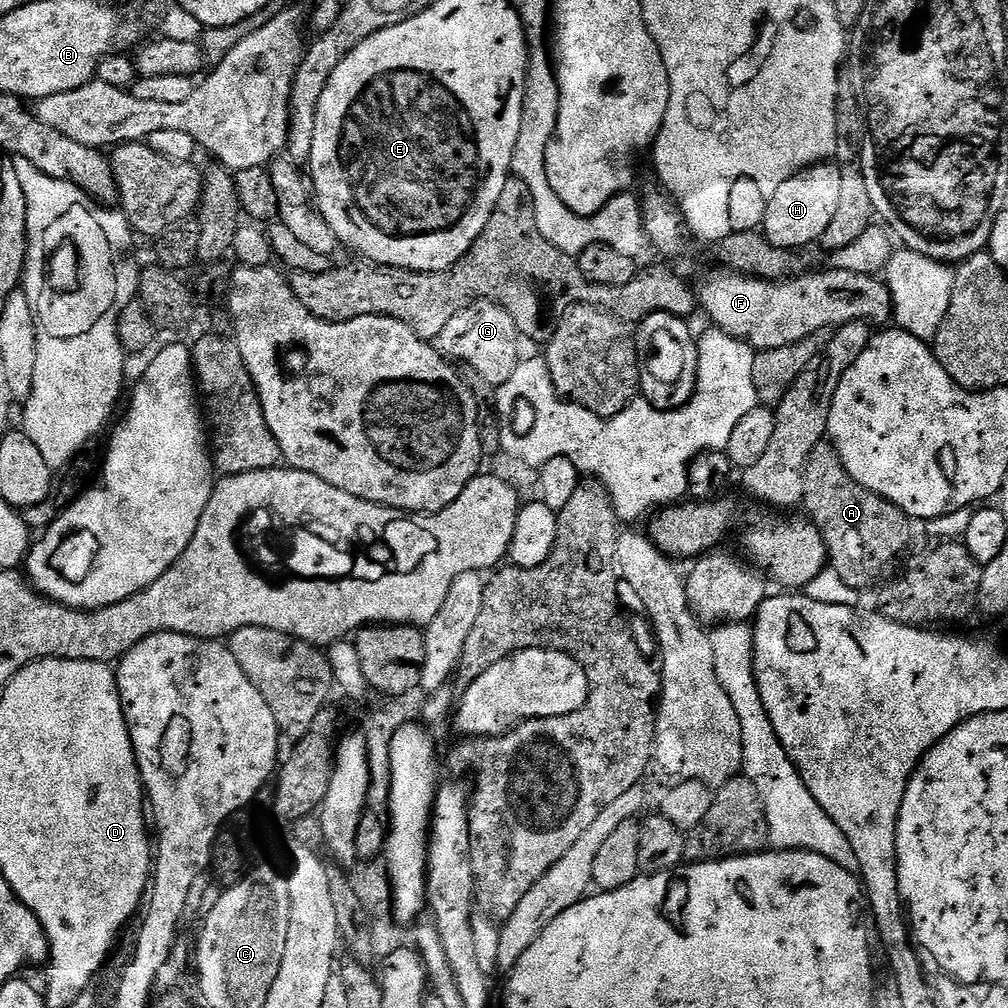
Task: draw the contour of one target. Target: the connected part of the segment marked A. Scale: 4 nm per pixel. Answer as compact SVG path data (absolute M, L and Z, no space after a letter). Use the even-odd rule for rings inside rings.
M831 443L814 446L804 463L802 508L826 542L828 564L851 588L867 589L867 584L874 583L909 547L904 540L904 524L910 517L886 498L854 482Z

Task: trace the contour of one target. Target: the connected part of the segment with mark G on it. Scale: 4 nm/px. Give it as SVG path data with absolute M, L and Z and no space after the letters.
M476 300L454 314L450 322L446 322L442 334L436 336L434 347L449 361L457 365L465 364L466 367L473 368L486 383L499 386L512 377L522 359L520 343L520 331L516 329L514 318L510 318L505 308L489 300Z

